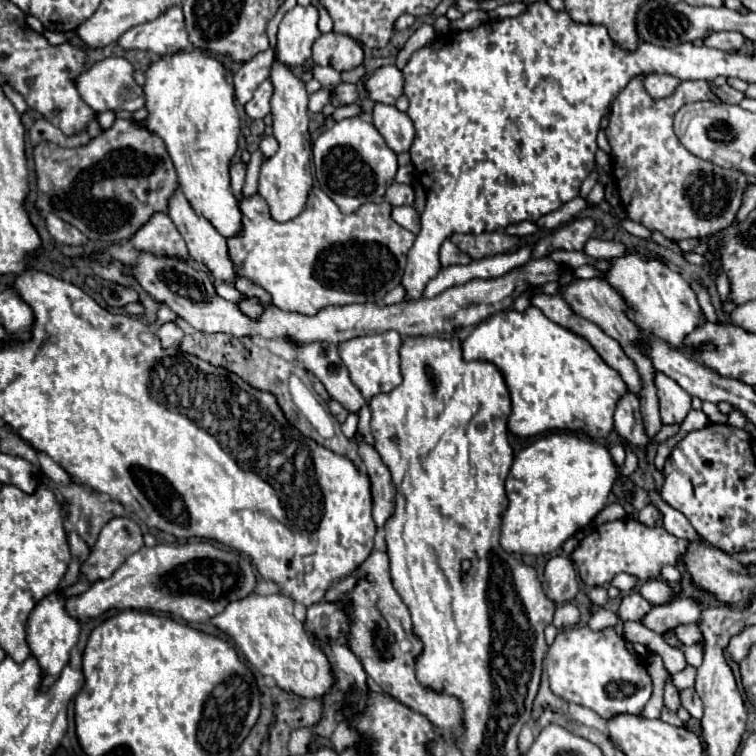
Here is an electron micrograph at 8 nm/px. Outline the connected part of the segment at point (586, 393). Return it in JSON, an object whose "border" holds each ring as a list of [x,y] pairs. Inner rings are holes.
{"border":[[[530,305],[522,313],[516,309],[506,309],[478,323],[462,341],[462,357],[466,361],[488,361],[500,369],[512,399],[508,431],[516,437],[526,439],[552,429],[570,429],[570,423],[574,423],[574,419],[584,421],[584,431],[592,439],[604,439],[614,429],[612,415],[616,409],[616,401],[626,393],[626,383],[612,367],[604,363],[604,359],[590,347],[586,339],[550,321],[534,305]]]}

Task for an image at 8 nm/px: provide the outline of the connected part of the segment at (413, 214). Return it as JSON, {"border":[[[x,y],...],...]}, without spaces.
{"border":[[[394,207],[392,209],[392,217],[398,225],[402,225],[404,229],[408,229],[410,233],[418,233],[420,231],[420,215],[414,207]]]}

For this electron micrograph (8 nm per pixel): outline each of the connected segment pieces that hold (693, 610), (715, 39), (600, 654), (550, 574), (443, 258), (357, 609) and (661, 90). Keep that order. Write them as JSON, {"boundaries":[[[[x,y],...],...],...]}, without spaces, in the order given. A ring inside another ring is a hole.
{"boundaries":[[[[676,599],[670,605],[654,605],[650,611],[640,619],[644,627],[650,631],[664,635],[668,629],[680,623],[694,623],[700,617],[700,605],[692,599]]],[[[720,31],[720,33],[712,33],[710,37],[706,37],[704,45],[710,45],[722,51],[738,51],[744,45],[744,41],[746,39],[736,31]]],[[[574,627],[574,629],[566,629],[560,631],[556,641],[552,643],[552,647],[548,649],[546,655],[546,671],[550,677],[550,689],[554,695],[588,707],[592,711],[596,711],[602,719],[610,719],[622,713],[630,713],[630,715],[640,715],[644,705],[648,703],[648,699],[652,697],[652,677],[646,671],[646,663],[640,661],[636,655],[632,655],[626,649],[626,641],[624,637],[616,631],[616,629],[604,629],[604,631],[592,631],[590,627]]],[[[554,557],[548,561],[544,571],[544,591],[556,603],[564,605],[572,601],[578,593],[578,579],[568,557]]],[[[444,241],[440,247],[440,263],[446,265],[468,265],[470,257],[466,257],[466,253],[462,253],[452,241]]],[[[374,551],[354,573],[358,583],[352,591],[344,593],[338,603],[348,619],[348,633],[346,633],[346,645],[354,651],[354,655],[360,659],[364,671],[376,681],[376,685],[402,705],[414,709],[416,713],[422,713],[428,717],[432,725],[438,729],[444,729],[458,737],[462,733],[462,707],[456,697],[436,693],[428,687],[422,687],[416,681],[414,675],[414,659],[422,651],[422,643],[412,633],[412,621],[406,605],[398,597],[398,593],[392,587],[390,571],[388,571],[388,555]],[[402,641],[410,641],[412,649],[402,651]]],[[[650,73],[650,75],[646,75],[644,85],[646,85],[646,91],[654,99],[662,99],[662,97],[670,97],[670,93],[674,93],[674,89],[680,85],[680,81],[678,81],[678,77]]]]}

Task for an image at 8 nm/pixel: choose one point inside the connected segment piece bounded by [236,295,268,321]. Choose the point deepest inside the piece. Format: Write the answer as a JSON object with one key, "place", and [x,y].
{"place":[253,307]}

